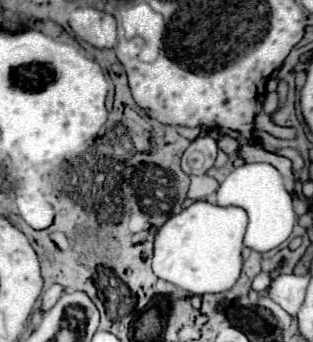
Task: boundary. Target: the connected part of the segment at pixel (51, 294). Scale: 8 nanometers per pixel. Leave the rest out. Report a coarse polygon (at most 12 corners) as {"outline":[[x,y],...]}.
{"outline":[[60,286],[48,288],[42,296],[42,312],[50,310],[62,296]]}

